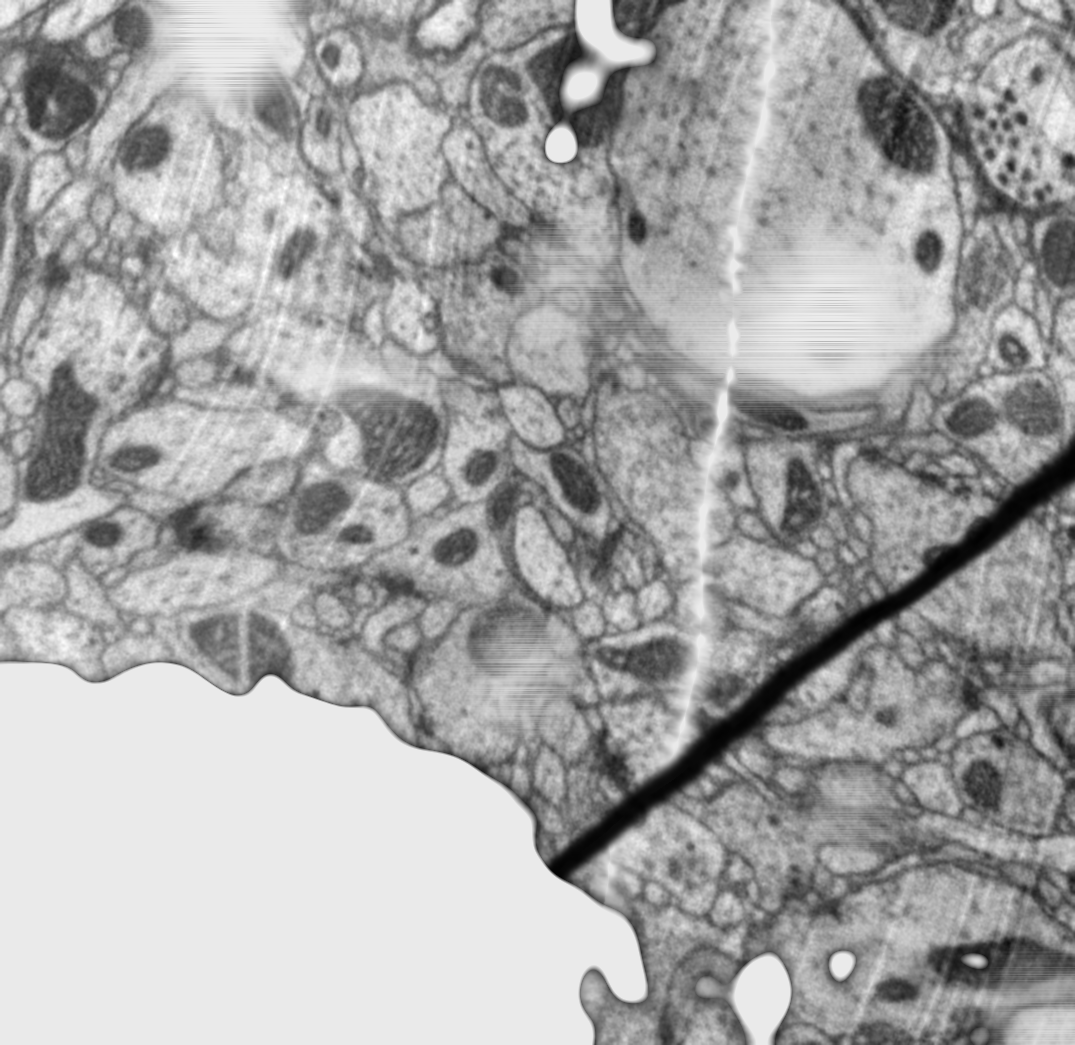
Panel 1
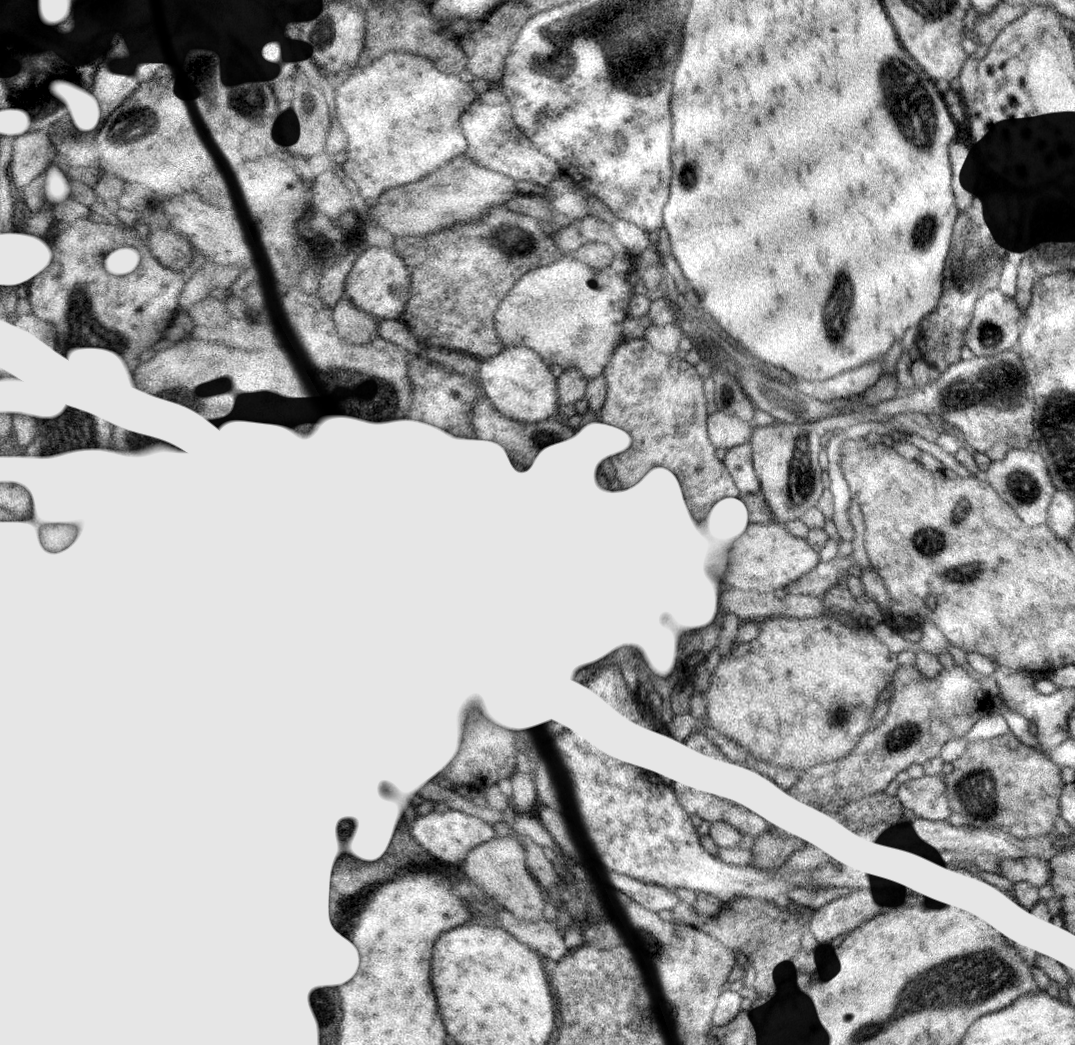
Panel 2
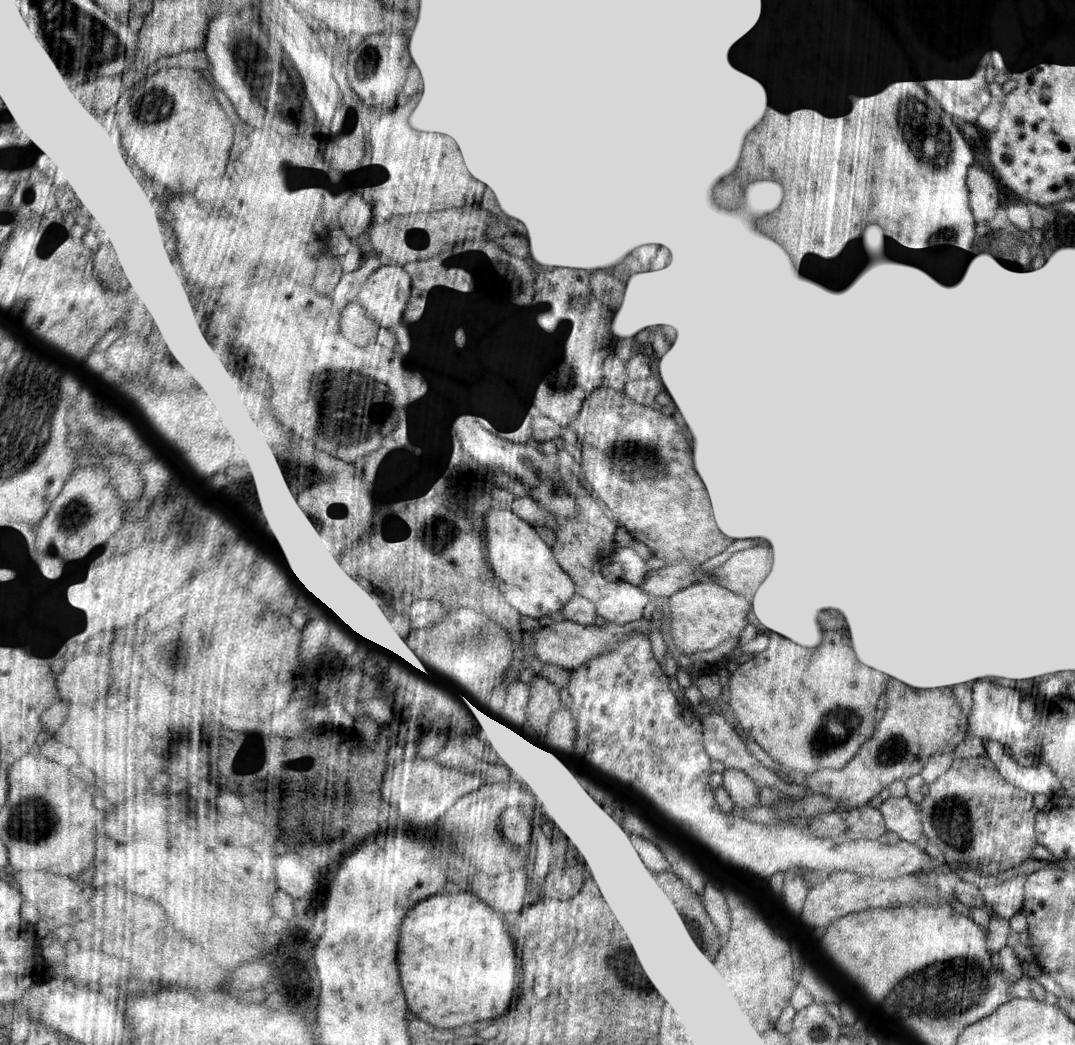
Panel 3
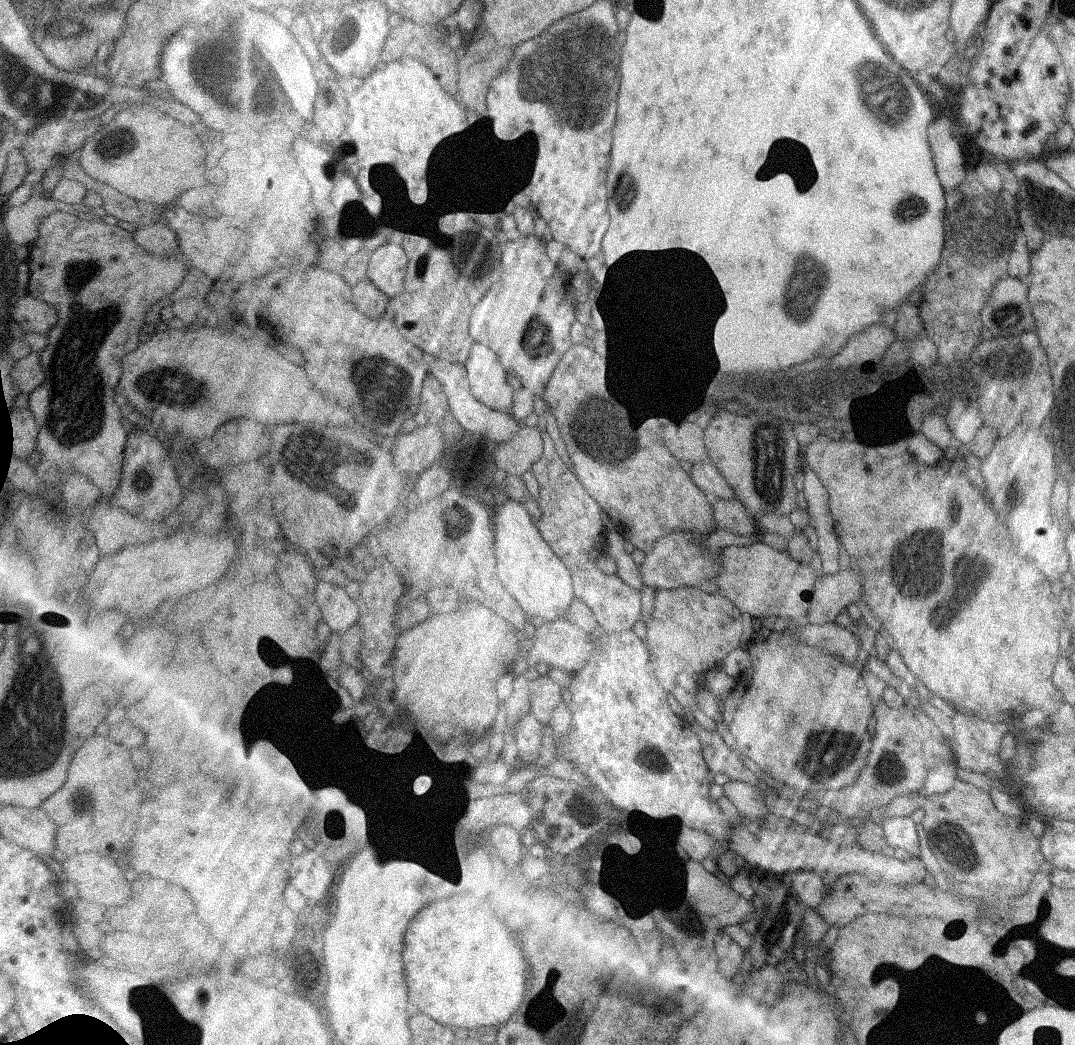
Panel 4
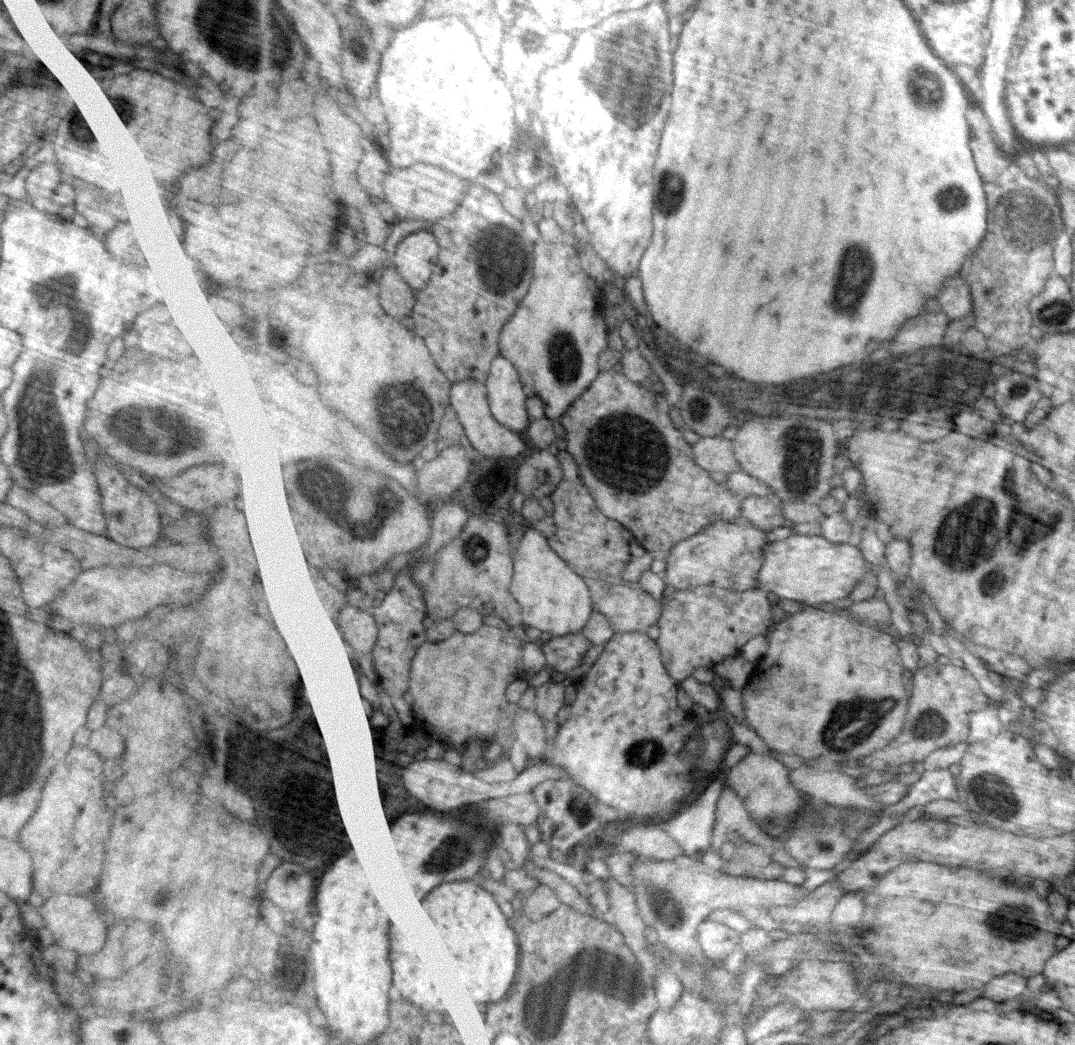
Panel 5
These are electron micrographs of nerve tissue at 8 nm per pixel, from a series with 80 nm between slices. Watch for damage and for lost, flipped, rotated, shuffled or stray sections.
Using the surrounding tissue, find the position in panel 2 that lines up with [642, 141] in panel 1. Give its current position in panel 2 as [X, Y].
[702, 85]

